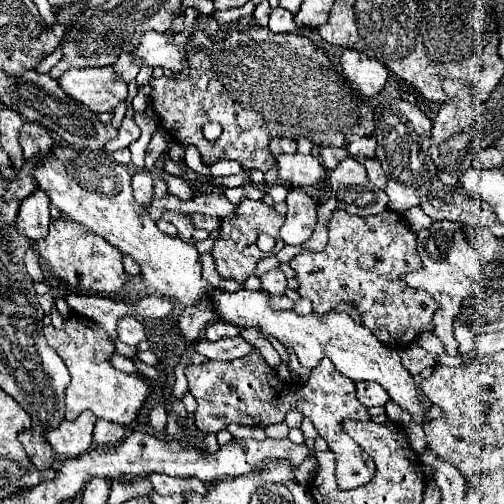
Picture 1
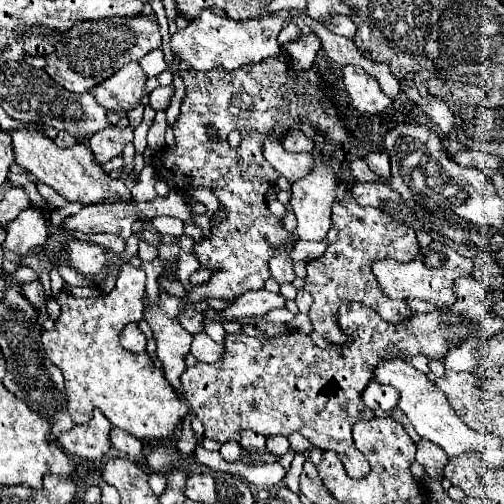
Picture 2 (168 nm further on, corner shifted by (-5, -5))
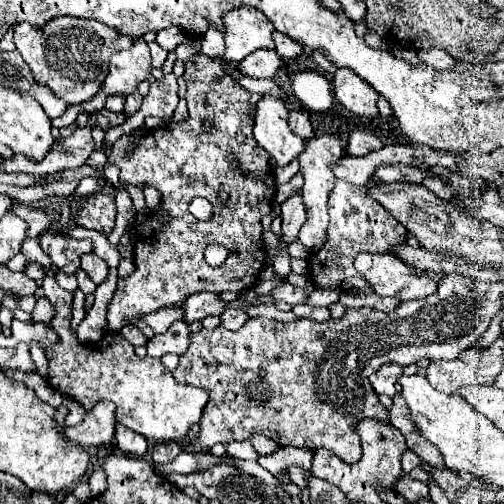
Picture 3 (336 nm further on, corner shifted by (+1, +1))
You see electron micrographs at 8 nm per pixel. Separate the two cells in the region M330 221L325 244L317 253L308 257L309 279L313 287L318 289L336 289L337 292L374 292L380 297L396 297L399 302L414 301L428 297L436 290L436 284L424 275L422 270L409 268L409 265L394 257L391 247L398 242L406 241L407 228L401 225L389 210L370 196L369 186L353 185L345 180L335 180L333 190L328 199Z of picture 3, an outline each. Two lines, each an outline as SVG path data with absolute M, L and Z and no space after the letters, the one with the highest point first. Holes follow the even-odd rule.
M335 180L328 199L330 221L325 244L308 257L309 279L318 289L336 289L337 292L369 293L365 277L354 268L359 253L383 254L391 251L398 242L406 241L407 228L401 225L389 210L370 196L369 186L353 185L345 180Z
M391 251L383 254L359 253L354 261L354 268L365 277L372 292L380 297L396 297L399 302L414 301L428 297L436 290L436 284L422 270L409 268L409 265L394 257Z

